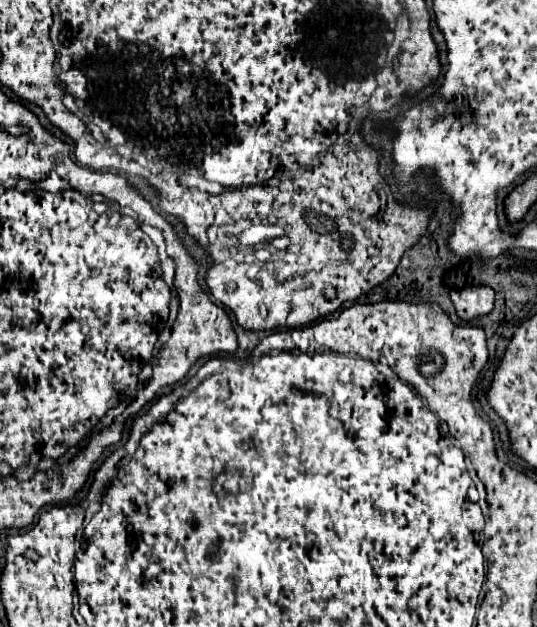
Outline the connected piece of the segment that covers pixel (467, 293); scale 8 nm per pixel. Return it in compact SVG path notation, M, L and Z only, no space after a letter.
M468 286L464 290L452 290L450 298L462 320L472 320L494 308L494 290L490 286Z

